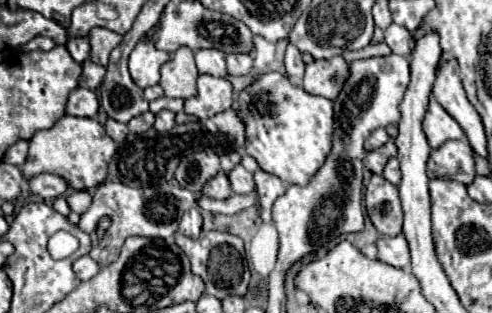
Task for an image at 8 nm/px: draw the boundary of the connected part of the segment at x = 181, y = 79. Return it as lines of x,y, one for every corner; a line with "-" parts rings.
179,47
171,53
171,59
161,69
159,85
165,91
165,97
193,97
195,95
195,81
197,81
197,67
193,61
193,51
187,47

